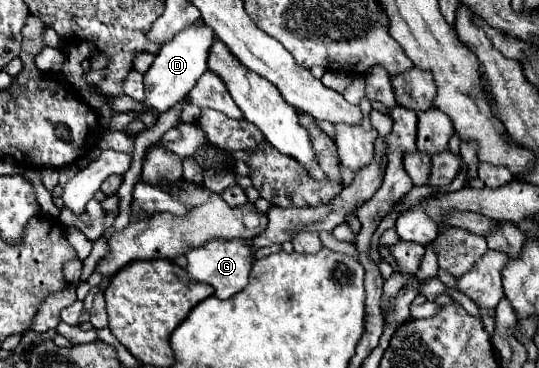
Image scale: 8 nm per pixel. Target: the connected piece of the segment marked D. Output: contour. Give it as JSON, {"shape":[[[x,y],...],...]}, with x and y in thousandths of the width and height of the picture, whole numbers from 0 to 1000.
{"shape":[[[364,63],[364,68],[353,68],[341,84],[334,84],[315,117],[301,122],[282,182],[267,198],[271,264],[267,264],[263,285],[275,302],[308,307],[349,258],[349,247],[367,220],[367,209],[386,188],[382,149],[386,149],[393,106],[397,106],[397,84],[390,84],[390,73],[378,73],[378,63]]]}

